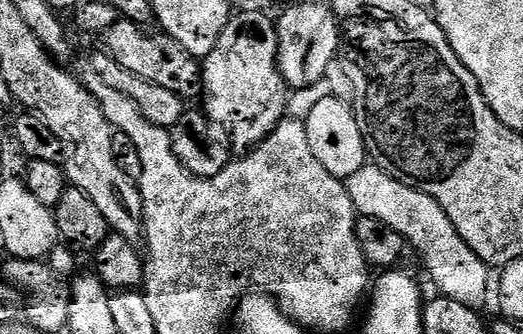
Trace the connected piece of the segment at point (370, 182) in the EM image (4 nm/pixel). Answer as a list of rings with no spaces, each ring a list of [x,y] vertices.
[[[371,161],[366,162],[365,166],[361,167],[357,173],[351,173],[351,177],[344,180],[344,184],[358,216],[366,215],[375,217],[375,221],[383,221],[383,225],[391,228],[395,234],[401,236],[408,246],[410,243],[421,254],[421,259],[425,262],[425,267],[429,270],[434,285],[441,290],[438,292],[444,298],[454,299],[474,309],[480,308],[480,303],[489,295],[491,268],[474,253],[471,245],[467,245],[467,241],[463,241],[463,237],[459,237],[455,225],[451,225],[451,217],[447,217],[447,213],[443,213],[443,205],[439,205],[439,201],[435,201],[435,197],[427,197],[427,193],[395,181],[395,177],[391,177]]]

